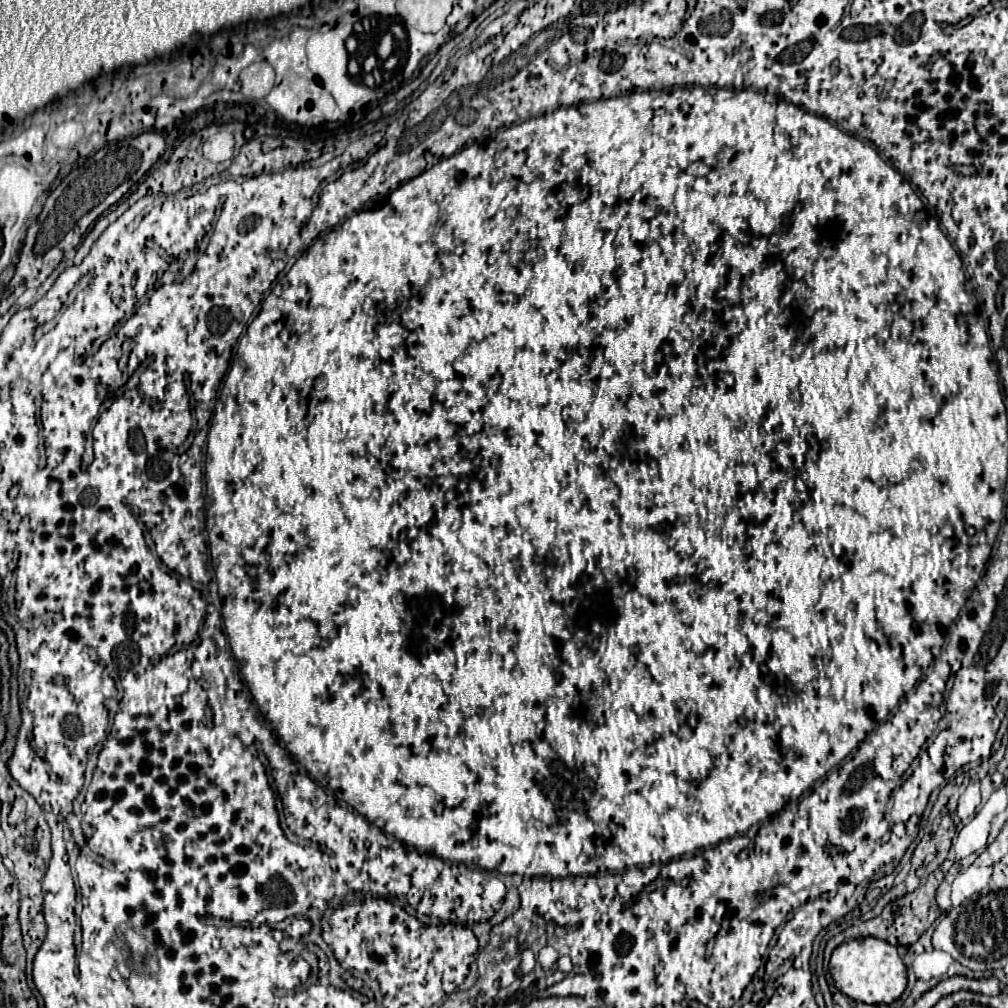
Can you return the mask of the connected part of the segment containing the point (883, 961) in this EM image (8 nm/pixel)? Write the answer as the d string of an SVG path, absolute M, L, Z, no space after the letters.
M874 937L846 941L836 947L830 959L830 975L844 995L866 1005L890 1005L892 1001L900 999L908 983L906 967L898 957L896 947Z

